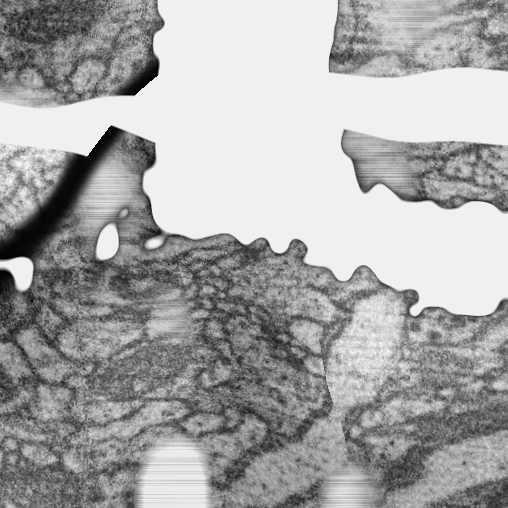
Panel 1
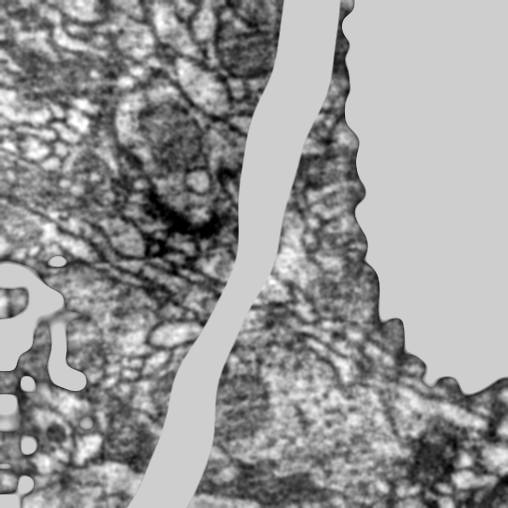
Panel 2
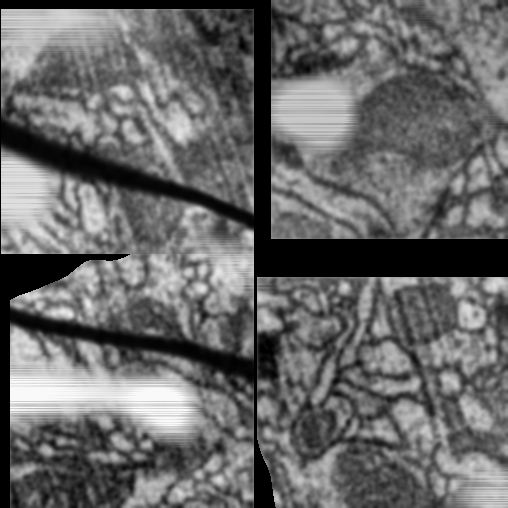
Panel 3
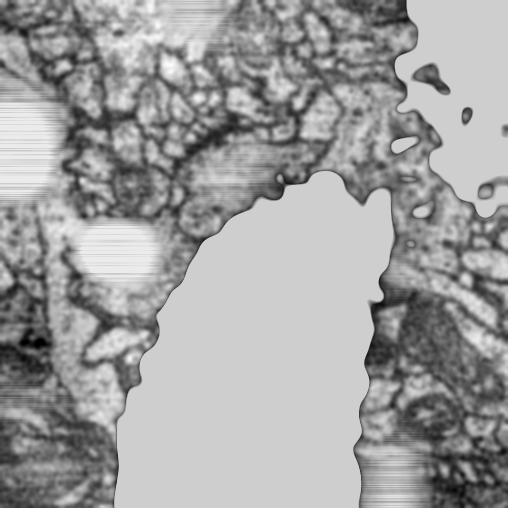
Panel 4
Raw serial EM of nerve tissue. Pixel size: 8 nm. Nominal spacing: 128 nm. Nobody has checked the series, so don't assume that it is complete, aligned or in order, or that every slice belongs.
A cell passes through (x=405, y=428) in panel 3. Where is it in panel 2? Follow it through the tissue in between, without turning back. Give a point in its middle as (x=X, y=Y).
(x=259, y=83)

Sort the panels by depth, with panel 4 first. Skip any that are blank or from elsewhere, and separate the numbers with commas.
4, 1, 2, 3

